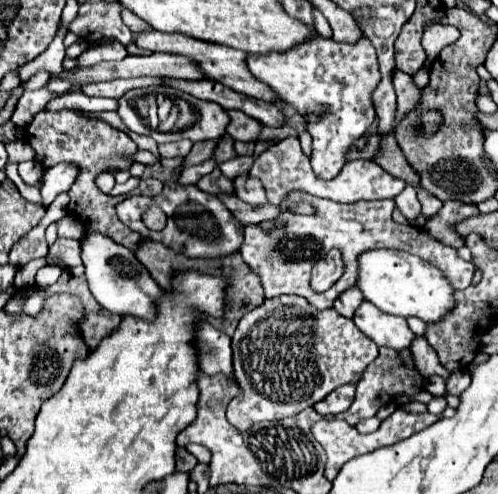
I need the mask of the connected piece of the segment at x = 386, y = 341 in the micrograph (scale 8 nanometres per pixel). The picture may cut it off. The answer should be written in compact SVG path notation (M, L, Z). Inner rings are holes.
M367 300L363 302L363 306L359 306L353 322L377 346L391 346L397 352L409 348L415 338L415 334L407 326L405 318L395 318L391 314L383 314L381 310L375 310L375 306L371 306L371 302L367 302Z

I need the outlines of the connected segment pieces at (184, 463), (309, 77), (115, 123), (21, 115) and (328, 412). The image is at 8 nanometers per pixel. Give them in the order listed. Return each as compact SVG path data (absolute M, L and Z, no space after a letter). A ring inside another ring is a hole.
M178 447L176 451L176 472L189 473L198 464L198 460L185 448Z
M315 34L311 46L297 46L287 54L251 54L249 70L261 82L269 84L287 104L291 104L309 122L313 136L311 166L317 178L333 180L345 160L349 146L363 136L375 120L373 90L381 82L375 48L363 36L359 44L337 44Z
M85 112L87 116L97 116L97 118L105 118L105 122L109 122L113 128L117 128L117 130L123 130L125 128L125 124L123 124L123 120L119 118L119 114L117 112Z
M43 88L35 90L35 92L25 92L21 96L21 100L17 102L17 108L13 112L11 122L15 126L27 126L37 112L45 110L45 106L47 106L47 102L51 98L55 98L55 96L53 94L47 94L47 90L43 90Z
M343 384L337 390L333 390L325 400L317 402L313 408L321 414L321 416L337 416L339 412L345 412L353 398L355 398L355 384Z

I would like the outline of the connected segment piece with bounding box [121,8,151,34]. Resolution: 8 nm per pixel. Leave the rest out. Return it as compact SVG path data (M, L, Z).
M123 8L121 10L121 18L123 18L123 22L127 24L127 28L133 32L133 34L141 34L141 32L149 32L151 30L151 26L147 26L147 22L143 22L139 16L135 16L131 10L127 10L127 8Z

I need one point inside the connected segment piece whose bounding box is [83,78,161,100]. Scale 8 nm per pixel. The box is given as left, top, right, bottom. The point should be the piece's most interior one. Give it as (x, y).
(115, 89)

